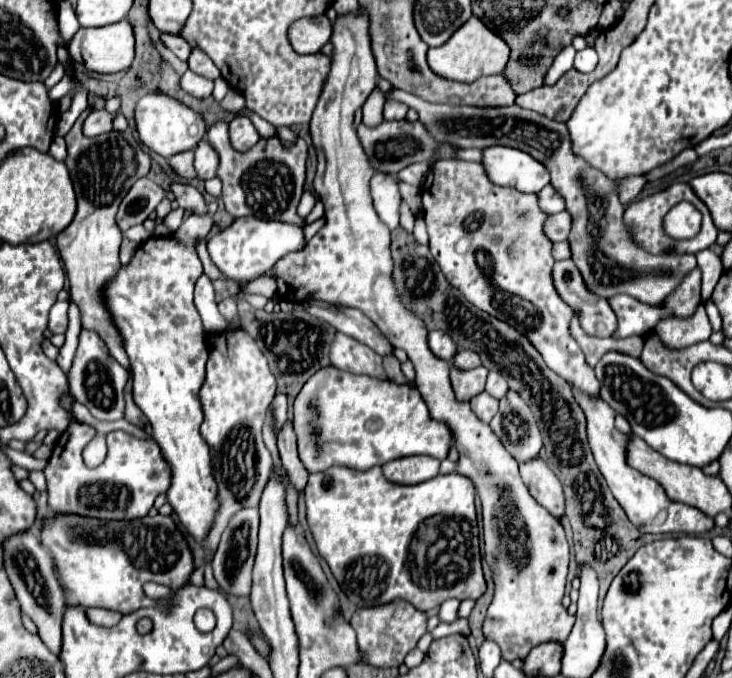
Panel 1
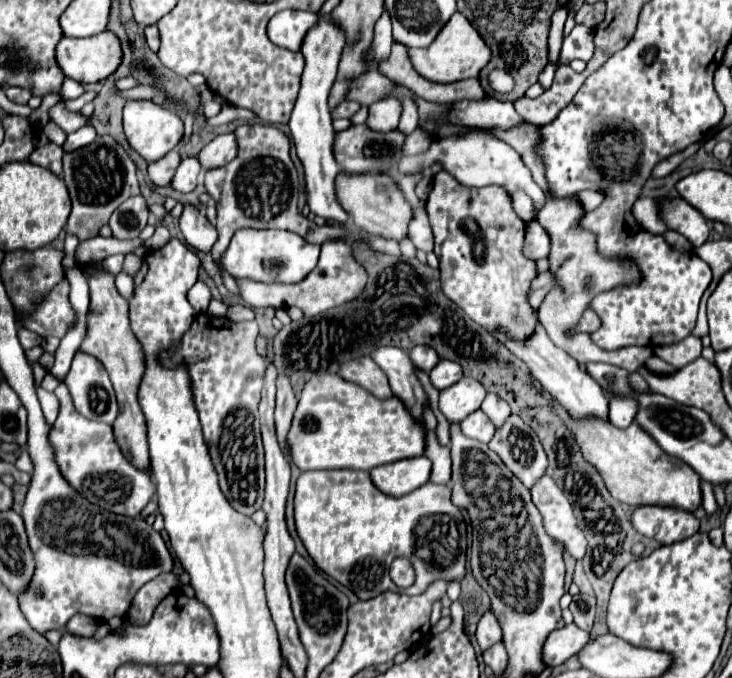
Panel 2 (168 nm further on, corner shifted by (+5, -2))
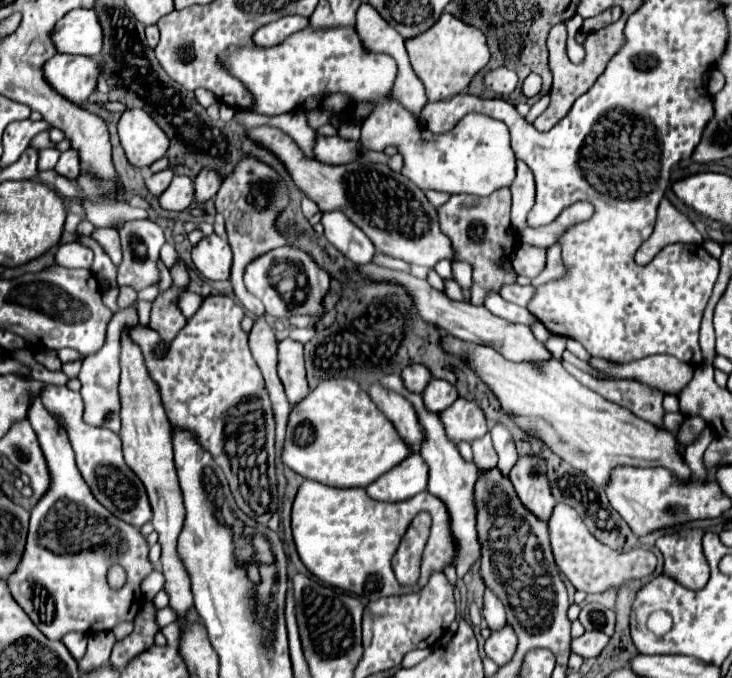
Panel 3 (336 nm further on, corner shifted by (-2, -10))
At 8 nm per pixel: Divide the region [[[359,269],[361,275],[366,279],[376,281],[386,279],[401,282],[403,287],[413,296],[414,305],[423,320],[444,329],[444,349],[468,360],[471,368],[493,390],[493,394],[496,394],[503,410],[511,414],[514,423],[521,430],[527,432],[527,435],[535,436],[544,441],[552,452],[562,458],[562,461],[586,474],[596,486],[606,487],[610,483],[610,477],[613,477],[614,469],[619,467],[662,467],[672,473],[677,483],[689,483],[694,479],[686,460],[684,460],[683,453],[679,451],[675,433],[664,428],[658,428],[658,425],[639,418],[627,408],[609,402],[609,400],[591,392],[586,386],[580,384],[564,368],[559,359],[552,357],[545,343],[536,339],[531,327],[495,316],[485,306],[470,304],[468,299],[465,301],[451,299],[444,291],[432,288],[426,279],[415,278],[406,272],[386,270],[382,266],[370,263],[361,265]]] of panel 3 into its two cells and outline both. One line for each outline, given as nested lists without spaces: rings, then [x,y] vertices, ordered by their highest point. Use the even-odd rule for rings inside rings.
[[[376,264],[361,265],[359,268],[361,275],[366,279],[374,280],[392,280],[401,282],[403,287],[413,296],[414,305],[417,307],[418,313],[432,325],[443,328],[445,334],[455,336],[462,341],[483,345],[494,348],[501,356],[512,362],[531,363],[539,365],[553,359],[549,349],[545,343],[540,342],[534,336],[531,327],[522,323],[513,323],[492,314],[485,306],[474,306],[470,304],[468,299],[465,301],[456,301],[448,297],[444,291],[432,288],[426,279],[415,278],[415,276],[406,274],[406,272],[394,272],[394,270],[386,270],[382,266]]]
[[[447,334],[443,347],[468,360],[521,430],[544,441],[562,461],[586,474],[596,486],[606,487],[614,469],[619,467],[662,467],[672,473],[677,483],[689,483],[694,479],[679,451],[675,433],[658,428],[627,408],[591,392],[564,368],[559,359],[553,358],[539,365],[512,362],[494,348]]]

